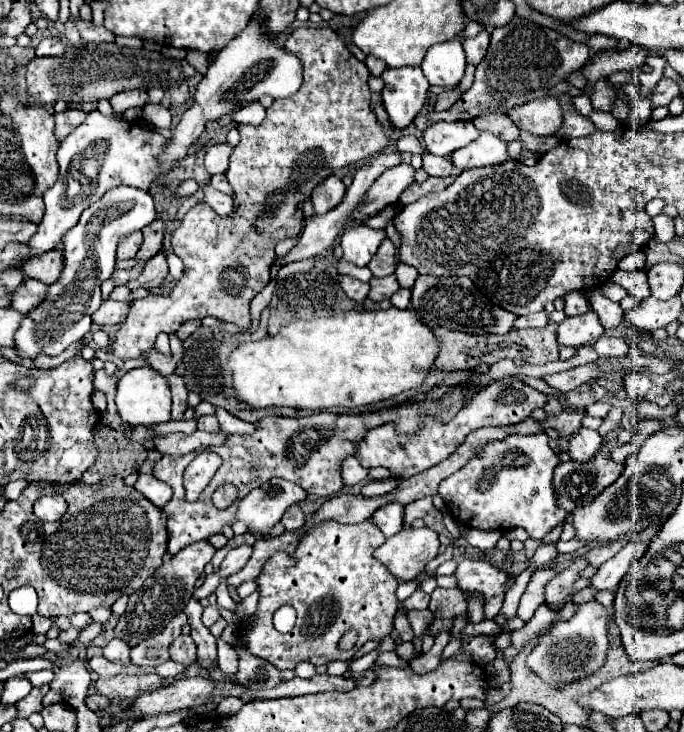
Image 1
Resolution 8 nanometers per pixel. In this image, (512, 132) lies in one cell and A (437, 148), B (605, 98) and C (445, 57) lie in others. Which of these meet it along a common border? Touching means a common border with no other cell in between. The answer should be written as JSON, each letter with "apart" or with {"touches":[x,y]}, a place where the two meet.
{"A":{"touches":[474,125]},"B":"apart","C":"apart"}

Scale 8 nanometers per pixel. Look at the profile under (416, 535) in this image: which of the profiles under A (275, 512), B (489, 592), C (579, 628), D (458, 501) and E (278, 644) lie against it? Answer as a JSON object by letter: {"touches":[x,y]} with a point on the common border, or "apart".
{"A":"apart","B":"apart","C":"apart","D":"apart","E":{"touches":[383,563]}}

